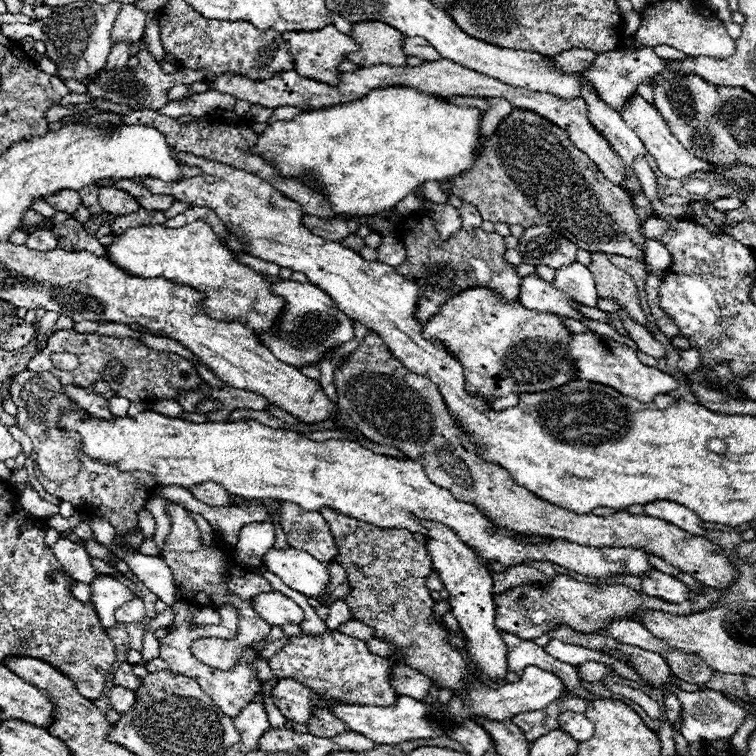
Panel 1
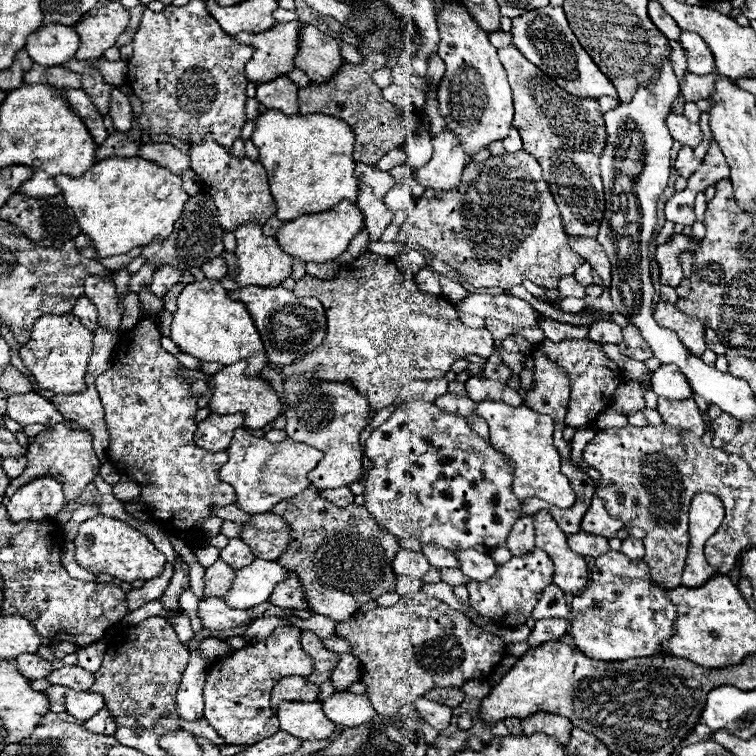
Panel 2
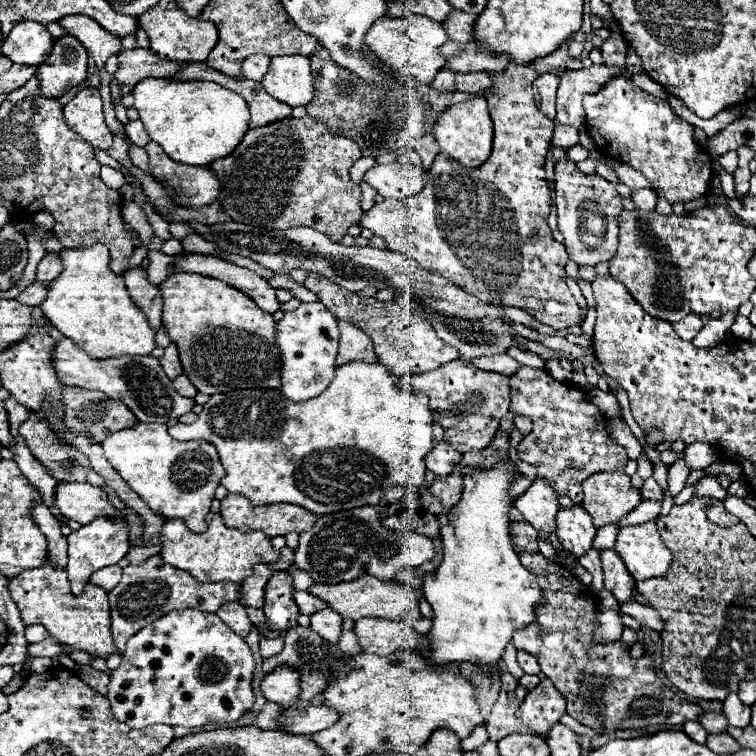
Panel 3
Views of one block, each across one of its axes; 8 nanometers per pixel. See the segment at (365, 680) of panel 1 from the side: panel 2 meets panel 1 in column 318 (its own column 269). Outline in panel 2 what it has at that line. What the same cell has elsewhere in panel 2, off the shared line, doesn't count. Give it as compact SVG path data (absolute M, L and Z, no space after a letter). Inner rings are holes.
M280 626L266 640L246 644L244 648L234 650L228 658L220 658L214 662L204 686L204 720L208 720L208 724L218 732L224 744L256 744L280 730L278 718L270 708L270 690L284 676L308 676L312 672L312 658L304 654L300 646L300 634L302 630L296 626Z

